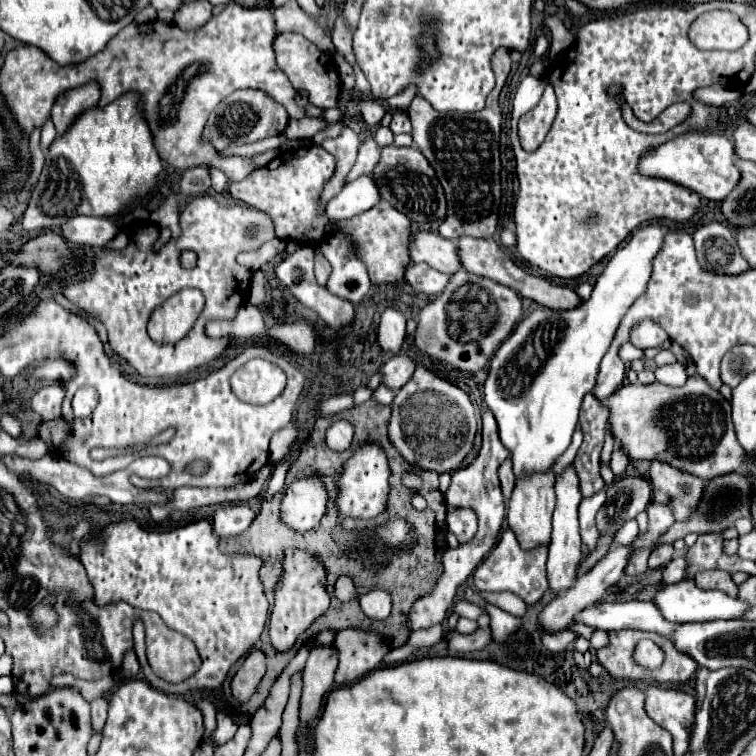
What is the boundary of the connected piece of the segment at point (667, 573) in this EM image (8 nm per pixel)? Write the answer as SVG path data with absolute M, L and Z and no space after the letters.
M675 556L663 570L663 582L681 582L687 578L687 558Z

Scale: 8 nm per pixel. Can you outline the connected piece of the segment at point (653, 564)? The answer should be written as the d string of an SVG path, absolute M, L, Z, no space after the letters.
M661 544L657 546L651 556L649 556L649 568L661 568L673 558L673 546L671 544Z

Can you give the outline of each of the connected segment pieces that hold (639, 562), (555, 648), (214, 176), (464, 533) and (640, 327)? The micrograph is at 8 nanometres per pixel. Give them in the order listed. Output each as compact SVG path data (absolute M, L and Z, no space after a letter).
M641 550L639 554L635 554L631 560L629 560L629 566L625 568L625 574L629 576L641 576L647 572L647 556L649 556L649 550Z
M541 630L541 640L549 652L563 652L565 648L569 648L573 644L575 634L571 630L559 630L555 634L547 634Z
M211 168L209 172L211 172L211 182L213 182L211 186L217 192L225 192L225 188L227 188L227 176L221 170L217 170L217 168Z
M455 508L447 512L447 528L459 542L469 542L477 532L477 514L473 514L469 508Z
M643 320L639 322L633 330L631 330L631 344L635 344L637 348L641 350L647 350L647 348L655 348L659 346L661 342L665 342L669 336L665 334L665 330L655 324L653 320Z

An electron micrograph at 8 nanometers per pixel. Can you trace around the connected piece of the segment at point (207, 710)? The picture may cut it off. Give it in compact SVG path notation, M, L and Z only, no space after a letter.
M199 702L197 706L205 714L205 738L211 738L211 734L215 730L215 714L217 714L217 710L215 710L215 706L211 702Z

